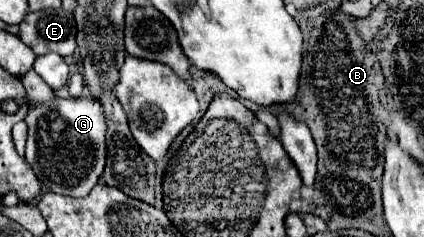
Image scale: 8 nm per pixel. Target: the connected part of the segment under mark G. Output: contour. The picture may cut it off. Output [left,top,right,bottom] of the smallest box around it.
[23,70,107,198]

